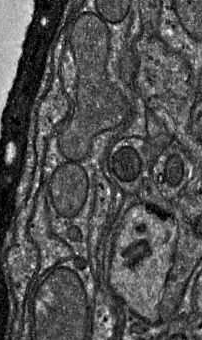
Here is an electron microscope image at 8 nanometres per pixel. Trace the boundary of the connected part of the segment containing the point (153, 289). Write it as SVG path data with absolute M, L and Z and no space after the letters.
M138 202L124 214L113 242L109 286L124 305L150 324L160 321L160 301L173 266L177 237L172 215L163 215Z

